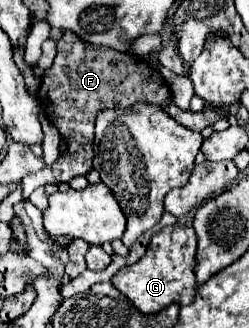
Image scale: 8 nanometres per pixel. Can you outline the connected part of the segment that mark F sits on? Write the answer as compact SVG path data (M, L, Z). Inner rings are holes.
M66 31L56 43L56 51L58 53L52 67L42 75L42 85L38 87L36 99L66 141L66 153L60 155L54 165L44 165L38 173L22 179L24 199L28 199L40 185L66 183L72 177L86 175L92 169L94 121L102 109L128 109L138 101L162 105L170 97L170 89L158 69L144 59L136 59L106 47L96 49L96 45L82 43L82 39L70 31Z

